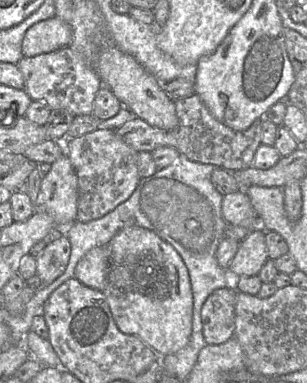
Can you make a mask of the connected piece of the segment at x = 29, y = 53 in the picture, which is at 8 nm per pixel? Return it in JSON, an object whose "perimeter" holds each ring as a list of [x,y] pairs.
{"perimeter":[[[53,16],[31,26],[22,41],[23,57],[33,57],[68,47],[72,42],[71,27]]]}

